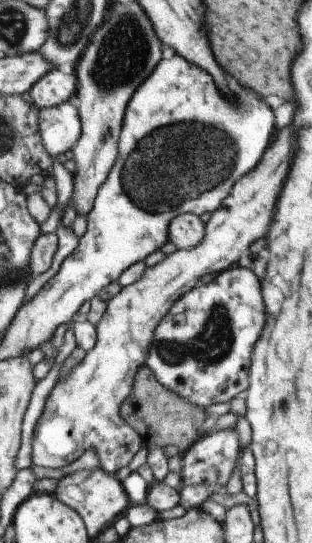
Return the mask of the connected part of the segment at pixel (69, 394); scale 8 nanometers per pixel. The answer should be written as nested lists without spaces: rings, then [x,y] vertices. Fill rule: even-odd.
[[[285,128],[277,142],[271,144],[269,152],[265,154],[265,160],[245,176],[245,180],[237,182],[237,188],[233,188],[233,194],[229,200],[212,212],[211,220],[206,222],[207,234],[203,242],[189,249],[177,249],[174,253],[166,257],[153,267],[147,267],[147,272],[143,278],[131,286],[123,287],[121,292],[108,302],[107,312],[103,315],[101,322],[96,326],[99,337],[95,348],[85,354],[84,359],[65,378],[60,380],[51,390],[46,400],[44,410],[36,424],[34,437],[32,440],[32,462],[37,466],[45,468],[62,469],[71,466],[77,458],[83,456],[87,450],[94,450],[99,454],[102,468],[110,473],[117,472],[125,466],[131,464],[133,456],[139,452],[139,448],[145,446],[144,439],[135,428],[124,418],[121,406],[125,400],[133,394],[136,387],[136,374],[141,367],[147,364],[149,351],[152,350],[153,343],[156,342],[157,328],[160,327],[161,320],[168,315],[177,300],[188,295],[201,278],[213,272],[215,275],[229,270],[233,265],[237,265],[237,260],[243,256],[243,252],[259,238],[265,238],[269,232],[269,220],[273,220],[273,210],[279,198],[279,192],[285,184],[285,178],[291,168],[291,144],[293,144],[293,130]]]

